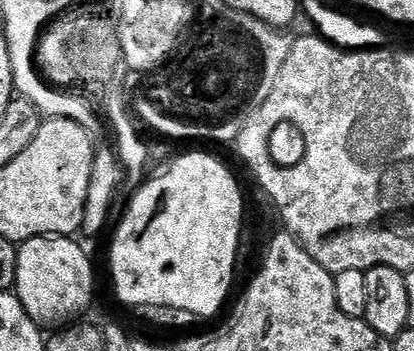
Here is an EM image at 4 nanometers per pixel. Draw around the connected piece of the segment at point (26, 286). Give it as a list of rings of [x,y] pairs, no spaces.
[[[50,236],[32,238],[17,246],[17,299],[32,322],[49,332],[80,319],[77,317],[93,298],[93,266],[84,248],[73,241],[77,240],[69,236]]]

